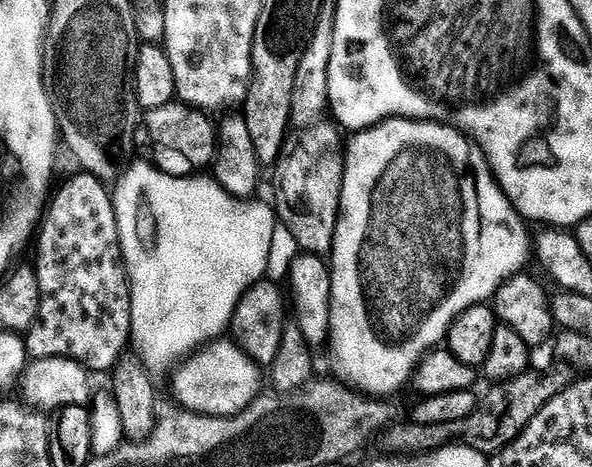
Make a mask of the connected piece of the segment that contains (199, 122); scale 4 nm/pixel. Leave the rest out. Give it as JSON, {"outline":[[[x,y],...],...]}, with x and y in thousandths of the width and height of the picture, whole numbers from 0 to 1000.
{"outline":[[[289,218],[245,242],[247,283],[262,317],[257,343],[270,366],[292,377],[318,377],[329,364],[353,362],[363,349],[365,266],[348,248],[353,246],[343,233],[324,231],[306,218]]]}

